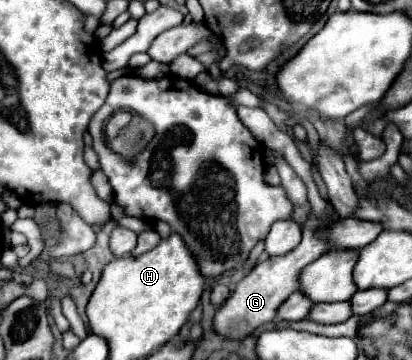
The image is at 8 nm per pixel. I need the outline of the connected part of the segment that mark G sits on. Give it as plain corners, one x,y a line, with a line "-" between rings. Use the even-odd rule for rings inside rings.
310,214
308,222
304,226
304,238
302,242
290,250
284,256
272,256
264,262
258,262
250,274
246,274
238,284
236,290
230,294
230,298
216,310
216,316
212,320
212,328
218,336
228,338
228,340
244,340
246,336
250,336
258,326
272,322
276,318
276,310
278,306
294,292
298,290
298,274
300,270
310,264
312,260
316,260
318,256
322,256
322,242
314,240
314,228
318,228
320,220

